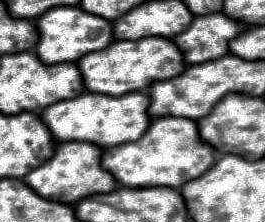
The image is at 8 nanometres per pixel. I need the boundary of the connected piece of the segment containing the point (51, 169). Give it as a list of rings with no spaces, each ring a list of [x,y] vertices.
[[[79,141],[57,143],[53,149],[53,157],[49,161],[45,161],[45,165],[39,165],[37,169],[29,171],[23,177],[23,183],[29,185],[39,197],[75,205],[83,197],[89,197],[95,193],[109,193],[119,187],[117,181],[113,179],[113,175],[107,173],[105,169],[101,169],[99,159],[101,159],[101,149],[97,145],[79,143]]]

